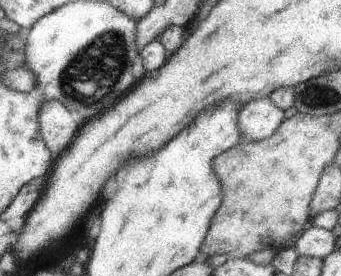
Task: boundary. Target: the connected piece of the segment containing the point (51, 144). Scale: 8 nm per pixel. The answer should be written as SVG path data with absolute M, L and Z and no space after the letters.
M54 100L41 101L38 112L38 131L50 153L59 153L67 147L75 129L83 123L79 113L73 113L61 102Z

